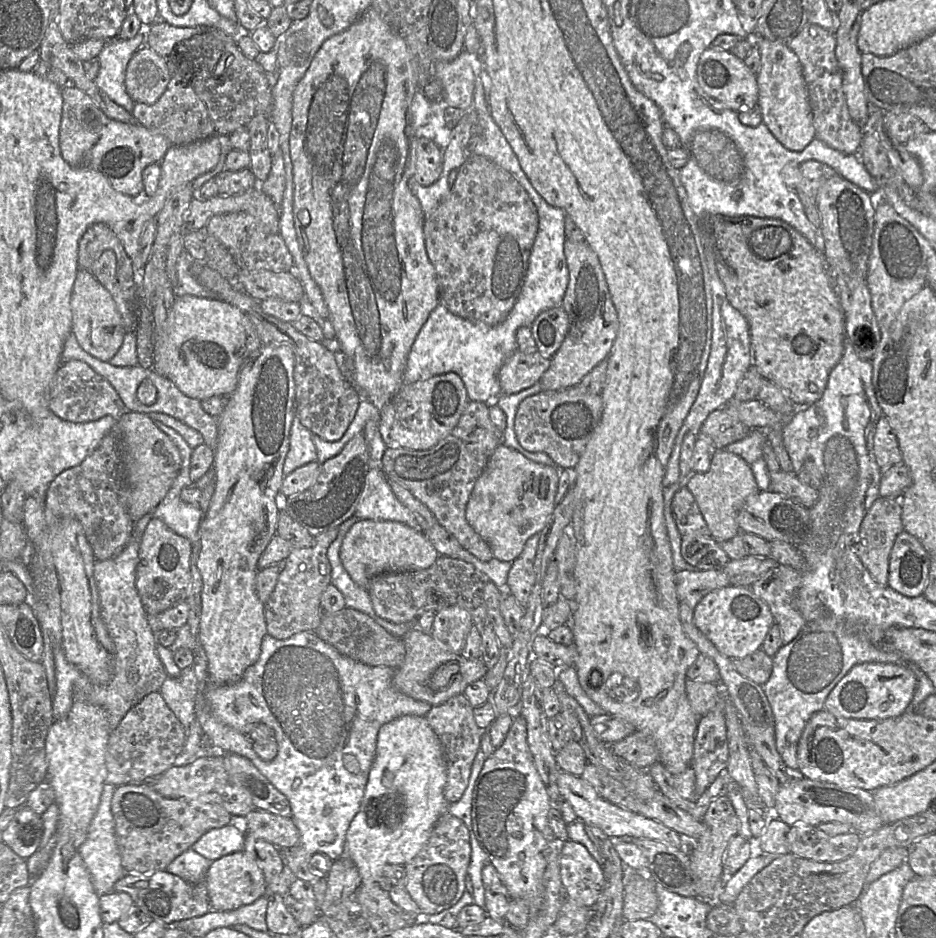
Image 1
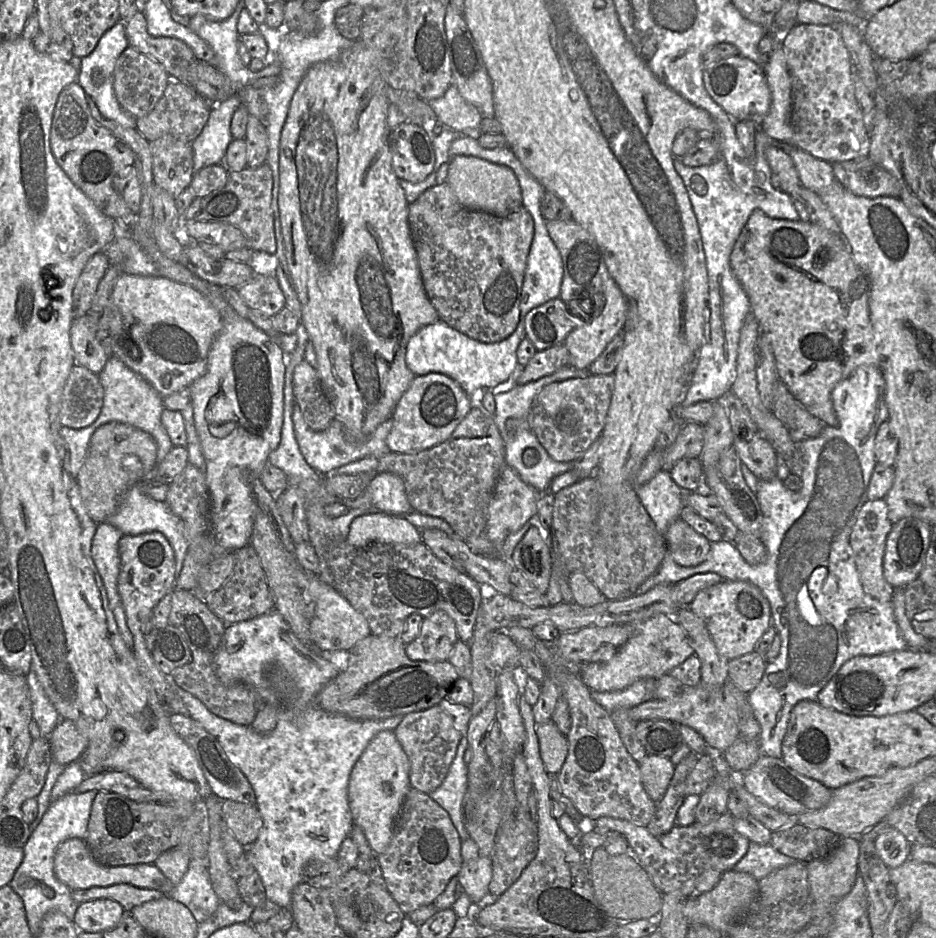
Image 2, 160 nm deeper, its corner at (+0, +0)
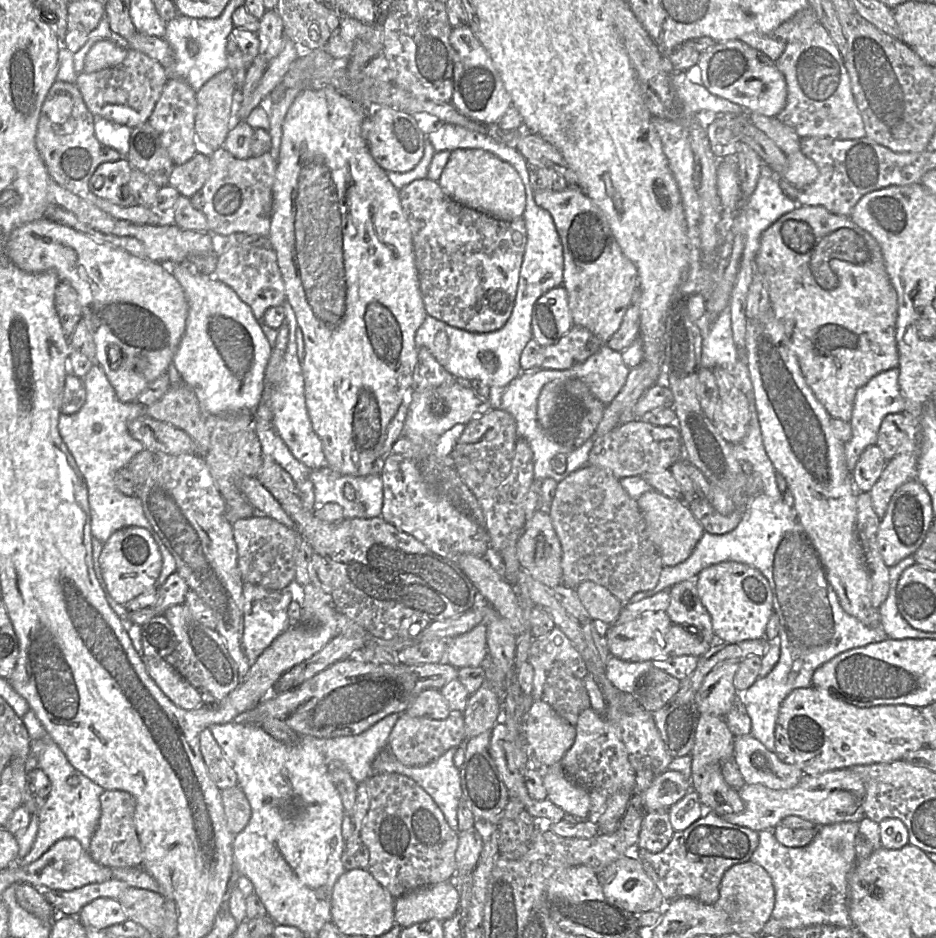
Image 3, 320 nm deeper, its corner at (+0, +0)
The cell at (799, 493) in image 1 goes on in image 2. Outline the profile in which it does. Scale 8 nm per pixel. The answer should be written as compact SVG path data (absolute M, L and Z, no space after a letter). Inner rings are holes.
M760 433L749 440L735 436L733 447L743 464L760 479L776 476L778 455L772 444Z

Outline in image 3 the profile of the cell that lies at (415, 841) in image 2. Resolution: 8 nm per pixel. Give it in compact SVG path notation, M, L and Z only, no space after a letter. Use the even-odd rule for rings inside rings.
M382 773L366 779L369 810L360 830L360 838L369 850L367 870L394 899L425 886L449 881L457 871L455 853L459 834L450 828L444 814L431 796L411 778L398 773Z

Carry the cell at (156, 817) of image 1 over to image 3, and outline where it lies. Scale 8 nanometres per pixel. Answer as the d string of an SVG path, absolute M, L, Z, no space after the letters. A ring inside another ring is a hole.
M105 789L100 797L101 816L89 848L92 859L105 867L141 867L143 853L134 820L136 801L126 791Z

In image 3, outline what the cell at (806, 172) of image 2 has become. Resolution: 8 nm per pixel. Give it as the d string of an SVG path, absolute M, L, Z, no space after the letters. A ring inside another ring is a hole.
M749 113L749 118L786 156L801 152L800 137L791 127L779 121L777 117L767 117L758 113Z

